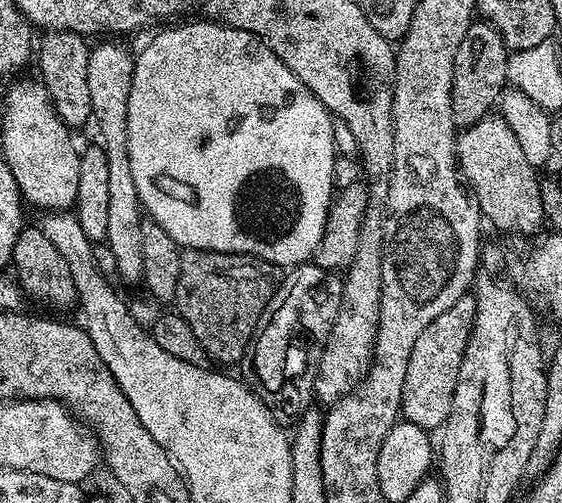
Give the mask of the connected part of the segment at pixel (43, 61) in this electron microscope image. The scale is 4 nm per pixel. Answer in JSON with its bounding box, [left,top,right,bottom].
[35,31,94,130]

